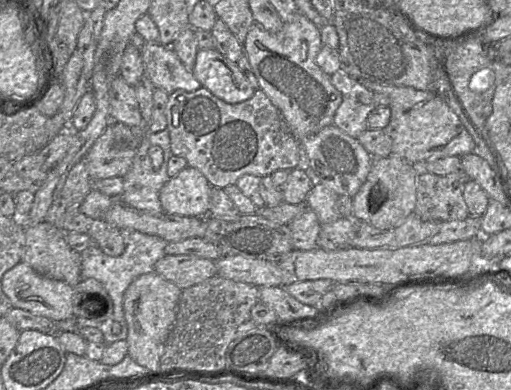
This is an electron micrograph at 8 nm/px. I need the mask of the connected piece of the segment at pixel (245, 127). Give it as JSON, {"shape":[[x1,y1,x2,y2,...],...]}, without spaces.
{"shape":[[200,87,193,92,177,89,169,94,165,108,167,130,173,155,186,159,188,166,198,169,212,187,224,189,246,174,271,176,277,170,293,170,302,164,302,147,269,97,261,90,241,103,228,104]]}

